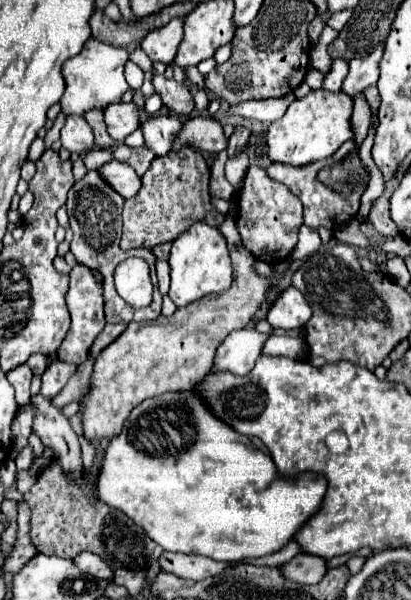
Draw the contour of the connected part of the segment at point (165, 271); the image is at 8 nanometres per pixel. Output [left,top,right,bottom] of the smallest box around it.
[155,259,169,295]

